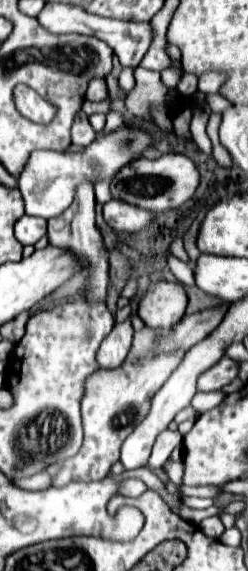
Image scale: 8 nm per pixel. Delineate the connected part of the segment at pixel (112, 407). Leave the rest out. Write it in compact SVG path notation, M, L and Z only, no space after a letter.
M150 328L134 332L132 348L128 354L128 358L134 360L134 364L122 364L122 372L102 370L90 376L90 380L86 382L86 396L82 398L84 444L76 456L66 458L62 462L62 468L54 476L52 486L64 486L74 480L92 482L92 480L102 480L108 476L110 466L120 458L120 446L124 438L142 420L142 416L146 416L154 392L168 380L170 372L180 364L184 356L184 352L172 352L172 354L160 354L160 356L148 358L154 346L154 340L164 334L168 332L150 332Z

